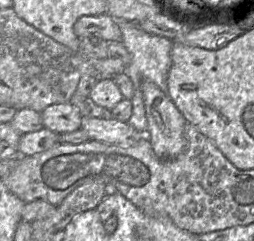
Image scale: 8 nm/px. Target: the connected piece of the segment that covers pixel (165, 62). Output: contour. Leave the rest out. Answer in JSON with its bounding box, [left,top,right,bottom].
[114,18,173,134]

